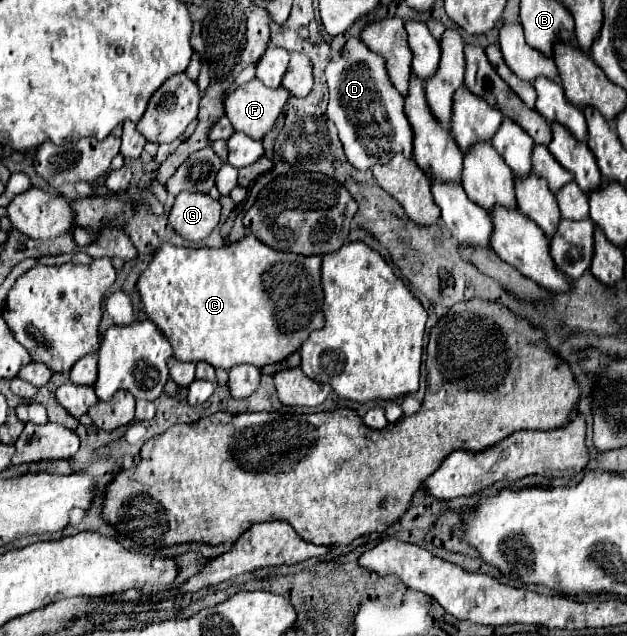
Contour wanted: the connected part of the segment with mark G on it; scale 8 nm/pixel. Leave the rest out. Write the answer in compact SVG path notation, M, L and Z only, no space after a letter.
M182 192L176 196L170 216L172 228L186 240L204 240L220 222L220 202L208 194Z

